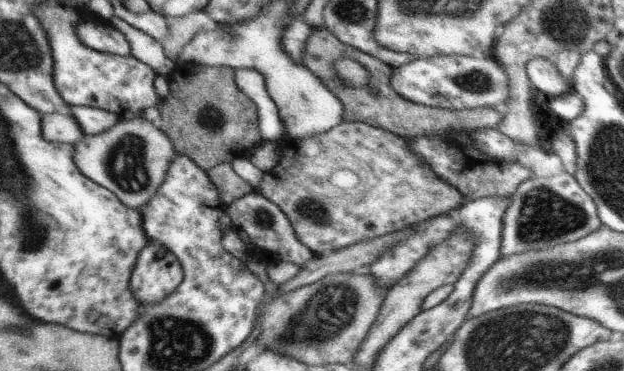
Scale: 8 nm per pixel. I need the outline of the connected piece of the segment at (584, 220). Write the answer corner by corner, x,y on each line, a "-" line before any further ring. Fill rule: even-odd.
569,172
547,179
523,181
511,198
502,223
500,255
503,257
573,243
603,226
594,198

